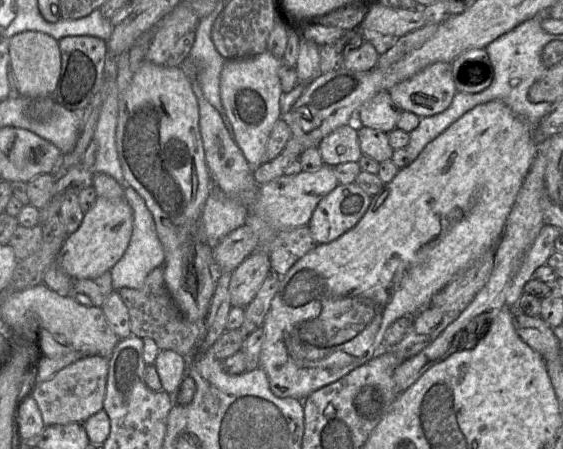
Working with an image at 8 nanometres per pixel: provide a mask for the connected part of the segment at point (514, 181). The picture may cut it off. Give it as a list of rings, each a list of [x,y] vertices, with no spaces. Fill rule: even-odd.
[[[499,100],[479,104],[428,143],[413,162],[401,168],[391,182],[385,184],[375,196],[372,196],[367,211],[352,229],[330,243],[317,244],[301,257],[284,276],[281,276],[280,286],[271,301],[262,325],[264,341],[259,354],[259,367],[266,372],[272,393],[278,398],[306,399],[312,392],[339,380],[384,349],[385,333],[392,323],[401,317],[414,316],[428,306],[434,296],[460,272],[486,251],[496,247],[517,194],[537,154],[538,144],[530,127],[506,104]]]

